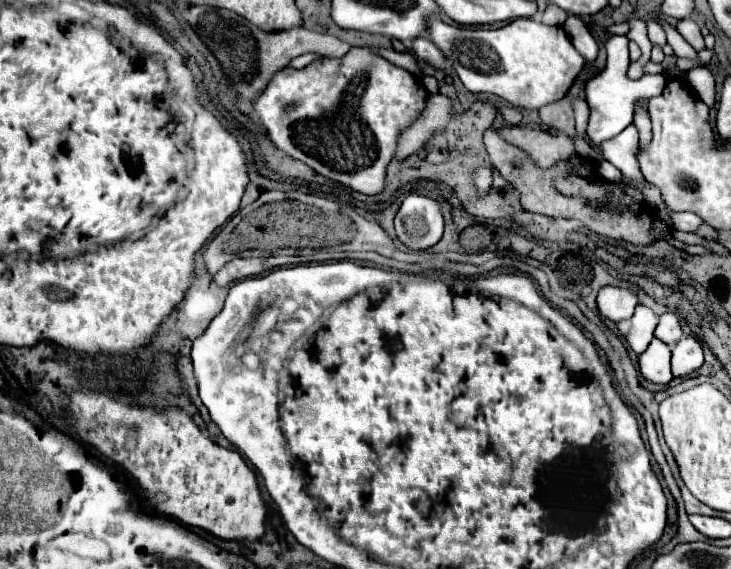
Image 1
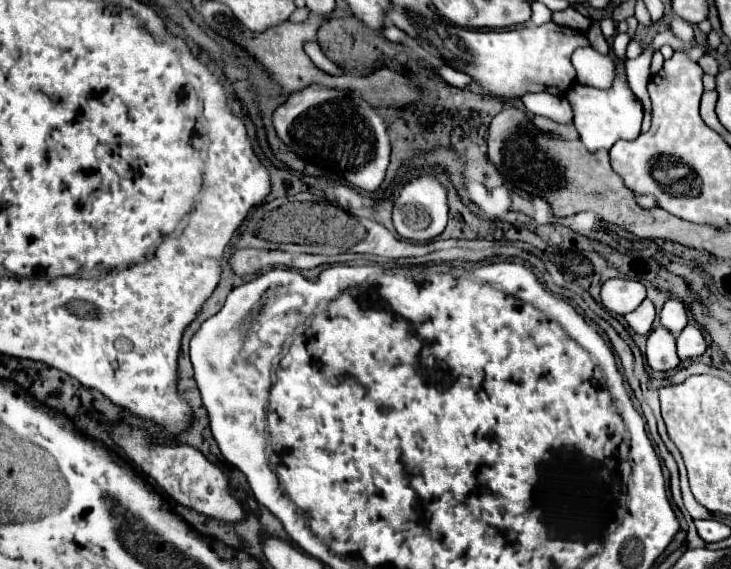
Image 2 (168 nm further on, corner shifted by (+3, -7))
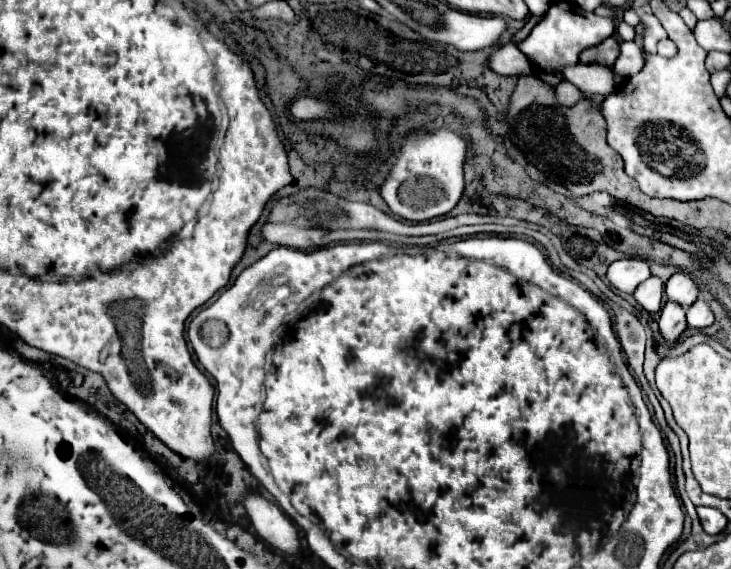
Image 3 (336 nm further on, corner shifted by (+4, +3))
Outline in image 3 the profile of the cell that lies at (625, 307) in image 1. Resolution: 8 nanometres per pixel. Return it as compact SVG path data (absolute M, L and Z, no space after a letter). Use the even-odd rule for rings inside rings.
M624 258L616 260L608 266L606 278L610 280L610 286L616 288L622 294L634 294L634 290L650 278L648 262L642 258Z

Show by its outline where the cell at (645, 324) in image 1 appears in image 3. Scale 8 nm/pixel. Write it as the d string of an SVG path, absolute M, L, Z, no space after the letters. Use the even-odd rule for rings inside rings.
M650 276L644 284L640 284L640 288L636 288L634 298L638 302L638 306L648 312L648 314L656 314L660 310L660 298L662 298L662 280L658 280L656 276Z

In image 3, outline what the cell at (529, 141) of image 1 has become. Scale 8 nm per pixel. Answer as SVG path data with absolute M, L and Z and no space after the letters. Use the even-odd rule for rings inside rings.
M562 80L562 82L556 86L556 102L558 102L560 106L574 106L580 98L582 98L580 90L578 90L574 84L570 84L568 80Z

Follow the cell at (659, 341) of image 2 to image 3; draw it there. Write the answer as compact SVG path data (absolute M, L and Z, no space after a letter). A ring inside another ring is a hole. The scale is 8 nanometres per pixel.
M666 302L666 306L660 310L660 322L658 322L658 330L660 336L666 342L676 342L680 338L680 334L686 330L686 310L674 302Z

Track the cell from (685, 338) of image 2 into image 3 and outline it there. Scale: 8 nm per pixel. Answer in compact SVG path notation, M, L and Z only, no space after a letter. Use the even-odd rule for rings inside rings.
M698 298L698 300L686 310L686 322L688 322L688 328L698 328L698 330L702 330L702 328L706 328L706 326L710 326L710 324L714 322L714 314L710 312L708 304L706 304L702 298Z

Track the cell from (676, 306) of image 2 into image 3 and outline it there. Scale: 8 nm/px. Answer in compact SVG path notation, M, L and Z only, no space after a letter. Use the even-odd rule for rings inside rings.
M676 272L666 282L664 290L668 300L676 300L676 304L680 304L682 308L690 308L692 302L698 298L698 286L686 272Z

